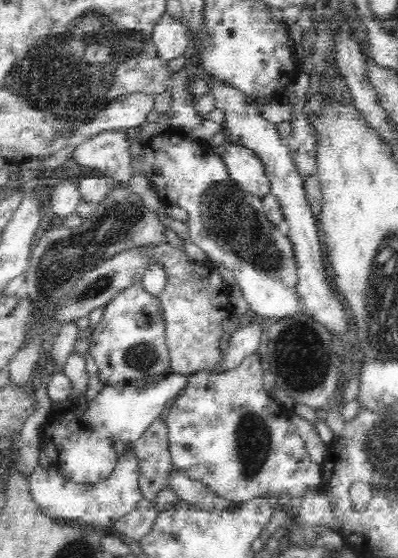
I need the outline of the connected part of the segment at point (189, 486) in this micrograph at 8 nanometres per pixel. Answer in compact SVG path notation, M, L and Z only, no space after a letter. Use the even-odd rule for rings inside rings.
M174 468L168 478L170 478L170 488L174 490L174 494L178 498L182 498L182 502L194 504L198 510L224 512L226 508L230 508L234 504L234 502L224 500L224 498L216 496L214 492L210 492L202 482L190 480L184 472L178 472L178 468Z

